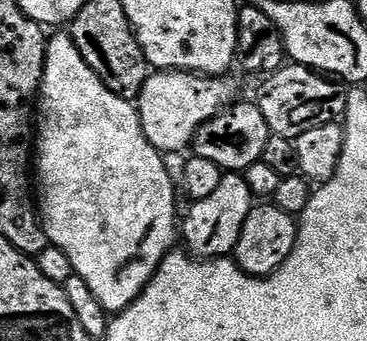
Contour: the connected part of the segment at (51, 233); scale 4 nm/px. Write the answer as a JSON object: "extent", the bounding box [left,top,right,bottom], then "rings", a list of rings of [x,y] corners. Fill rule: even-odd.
{"extent":[36,34,176,314],"rings":[[[62,34],[62,36],[51,35],[46,41],[46,65],[44,66],[44,74],[42,75],[42,86],[36,97],[36,207],[42,221],[42,228],[46,231],[47,241],[49,241],[53,247],[64,250],[64,254],[68,254],[68,258],[72,261],[72,266],[74,267],[74,275],[84,278],[84,282],[88,282],[88,287],[92,289],[92,294],[96,294],[96,302],[100,302],[100,306],[104,306],[104,310],[108,314],[123,312],[129,304],[136,302],[138,295],[146,289],[148,282],[156,274],[160,262],[175,247],[174,236],[176,240],[176,220],[174,224],[174,188],[176,192],[176,184],[171,177],[167,161],[164,162],[162,160],[165,160],[163,153],[159,152],[157,148],[154,148],[152,142],[148,142],[148,138],[144,134],[144,126],[138,117],[137,107],[135,107],[131,101],[112,94],[112,90],[108,90],[108,86],[104,86],[104,82],[100,82],[100,78],[92,70],[92,66],[88,66],[88,62],[84,62],[80,50],[76,50],[76,42],[69,34]]]}

